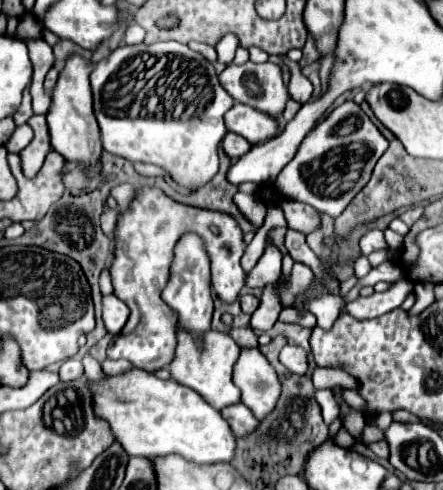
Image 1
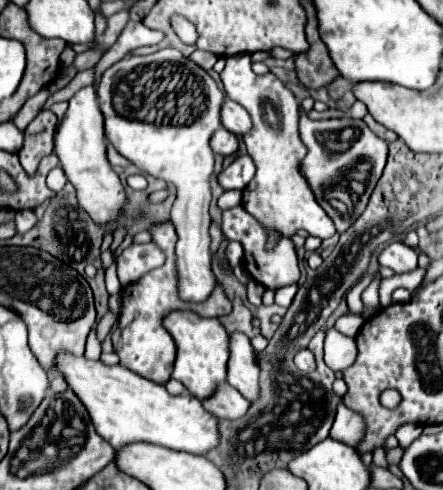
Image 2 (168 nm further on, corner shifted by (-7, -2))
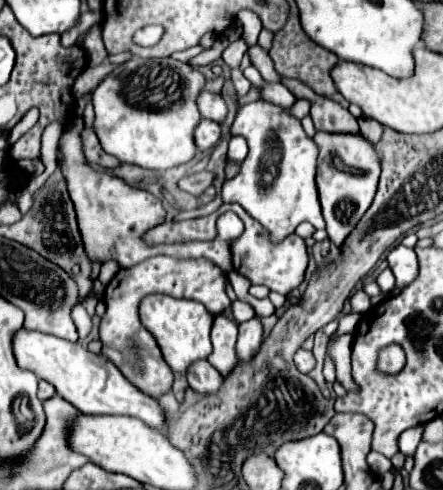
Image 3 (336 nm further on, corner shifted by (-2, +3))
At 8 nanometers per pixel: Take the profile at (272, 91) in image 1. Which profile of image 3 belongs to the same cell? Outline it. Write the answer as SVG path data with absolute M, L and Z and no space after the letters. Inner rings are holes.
M266 99L238 105L236 119L230 127L232 135L242 135L248 143L248 157L244 159L238 175L222 185L224 203L238 203L270 233L274 243L280 243L286 235L294 233L302 221L312 223L316 229L324 229L318 191L314 183L316 175L316 143L304 133L300 121L286 109L272 105Z

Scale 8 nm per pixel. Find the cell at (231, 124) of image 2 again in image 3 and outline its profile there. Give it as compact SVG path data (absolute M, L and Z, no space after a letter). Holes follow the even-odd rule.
M202 91L198 97L198 107L204 119L212 119L216 123L224 123L226 115L228 115L228 107L222 95L214 95L208 91Z

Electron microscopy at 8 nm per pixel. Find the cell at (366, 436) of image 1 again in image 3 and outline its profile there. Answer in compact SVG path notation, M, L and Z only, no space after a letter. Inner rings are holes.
M418 425L418 427L406 429L406 431L398 437L398 439L400 439L400 441L398 441L400 453L404 453L404 455L414 455L414 451L416 451L420 439L422 439L422 431L424 431L424 427Z

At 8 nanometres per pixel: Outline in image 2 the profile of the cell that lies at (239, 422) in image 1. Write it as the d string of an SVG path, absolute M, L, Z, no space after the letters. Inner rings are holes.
M227 382L219 384L215 392L203 400L203 408L211 412L215 418L229 418L237 420L247 412L247 406L251 406L235 388L231 388Z

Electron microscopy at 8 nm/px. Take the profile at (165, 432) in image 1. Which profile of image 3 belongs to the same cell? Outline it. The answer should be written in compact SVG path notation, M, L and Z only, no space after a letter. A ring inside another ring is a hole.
M20 329L14 335L14 355L20 367L34 371L40 379L46 379L56 387L56 393L70 401L84 415L126 415L142 419L156 431L168 431L170 421L162 411L158 399L138 391L104 355L90 353L80 343L70 343L54 335Z

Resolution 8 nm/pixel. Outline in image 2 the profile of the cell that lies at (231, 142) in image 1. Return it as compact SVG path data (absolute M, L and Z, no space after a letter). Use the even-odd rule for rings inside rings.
M217 128L211 136L211 150L215 154L221 154L221 156L229 156L229 154L235 154L239 148L239 142L237 142L237 136L227 132L225 128Z

